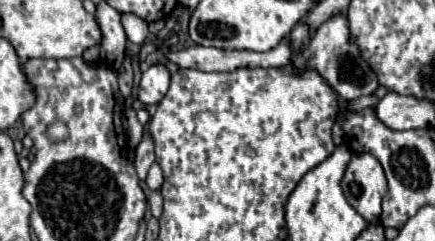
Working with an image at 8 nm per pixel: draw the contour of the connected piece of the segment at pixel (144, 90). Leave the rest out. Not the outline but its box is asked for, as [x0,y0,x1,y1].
[138,66,170,106]

